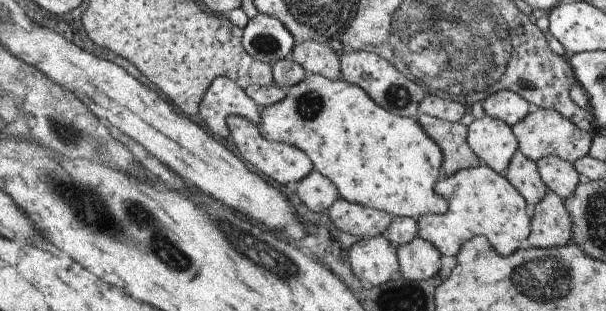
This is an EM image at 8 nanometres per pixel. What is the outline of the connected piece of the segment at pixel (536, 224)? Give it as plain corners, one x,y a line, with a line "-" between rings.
548,190
535,204
526,245
552,248
567,245
571,241
572,219
565,202
554,191

